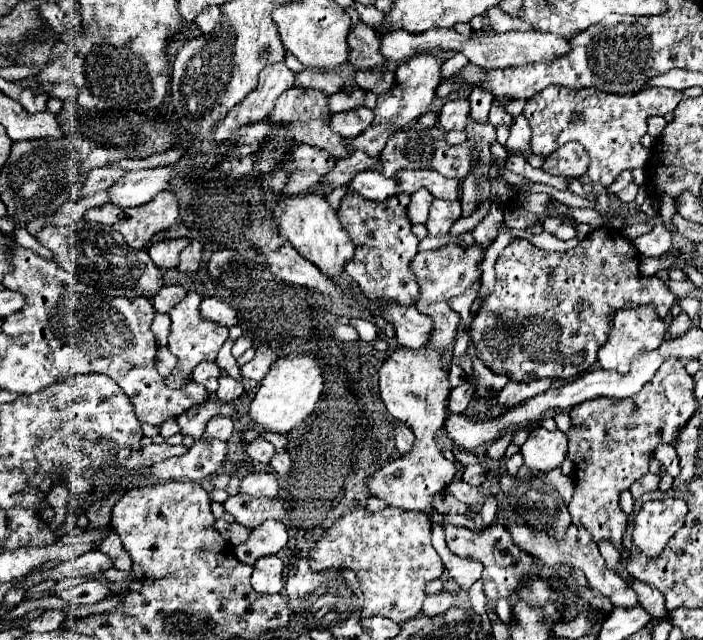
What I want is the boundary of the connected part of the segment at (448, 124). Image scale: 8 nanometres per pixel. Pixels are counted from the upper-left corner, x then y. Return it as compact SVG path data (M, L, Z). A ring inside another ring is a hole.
M465 98L451 100L443 106L439 114L439 124L443 130L465 130L469 116L469 102Z

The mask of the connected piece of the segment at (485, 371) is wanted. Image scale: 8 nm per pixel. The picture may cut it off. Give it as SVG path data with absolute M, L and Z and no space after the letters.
M469 346L467 352L469 352L469 356L473 356L473 380L471 382L477 388L477 396L481 400L489 400L493 396L493 392L497 392L497 388L503 388L509 382L509 378L497 376L489 368L485 368L485 364L477 358L473 346Z

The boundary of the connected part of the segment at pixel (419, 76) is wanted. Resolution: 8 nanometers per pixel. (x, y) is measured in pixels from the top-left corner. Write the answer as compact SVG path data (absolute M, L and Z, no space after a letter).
M415 56L413 60L401 64L395 70L393 88L377 98L377 106L373 108L373 112L375 112L373 124L391 124L391 126L397 126L397 128L405 128L409 122L413 122L423 112L427 112L429 104L435 96L435 88L441 82L439 72L441 72L441 62L433 56Z

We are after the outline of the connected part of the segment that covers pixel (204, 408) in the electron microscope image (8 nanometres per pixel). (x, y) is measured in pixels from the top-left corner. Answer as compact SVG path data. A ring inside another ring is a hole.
M211 398L205 404L193 406L185 414L181 414L177 418L177 424L179 424L182 435L188 435L193 437L194 440L200 440L207 426L207 420L211 420L215 414L231 416L233 410L235 410L233 404L221 404L221 400Z

